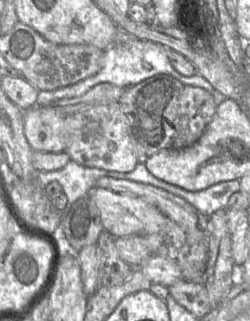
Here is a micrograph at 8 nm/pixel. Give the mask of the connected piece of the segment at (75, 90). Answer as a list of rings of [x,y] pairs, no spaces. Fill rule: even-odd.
[[[122,39],[122,41],[115,42],[111,47],[105,50],[102,57],[101,68],[95,75],[63,88],[39,91],[35,105],[49,106],[61,99],[74,98],[84,94],[94,86],[101,83],[110,83],[120,88],[130,88],[157,74],[171,75],[185,85],[200,86],[214,96],[217,106],[227,99],[225,95],[217,91],[211,83],[200,74],[195,74],[193,76],[184,76],[179,74],[170,64],[167,51],[163,47],[152,42],[143,42],[136,39]]]

